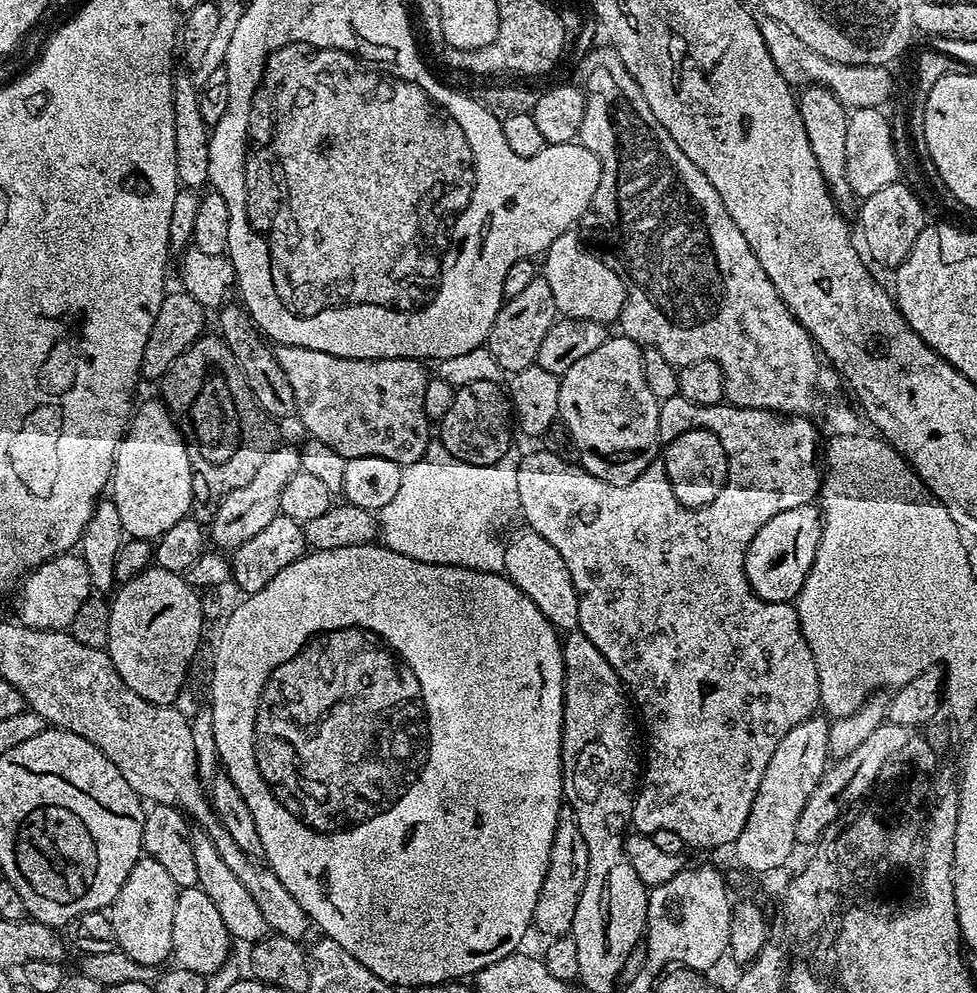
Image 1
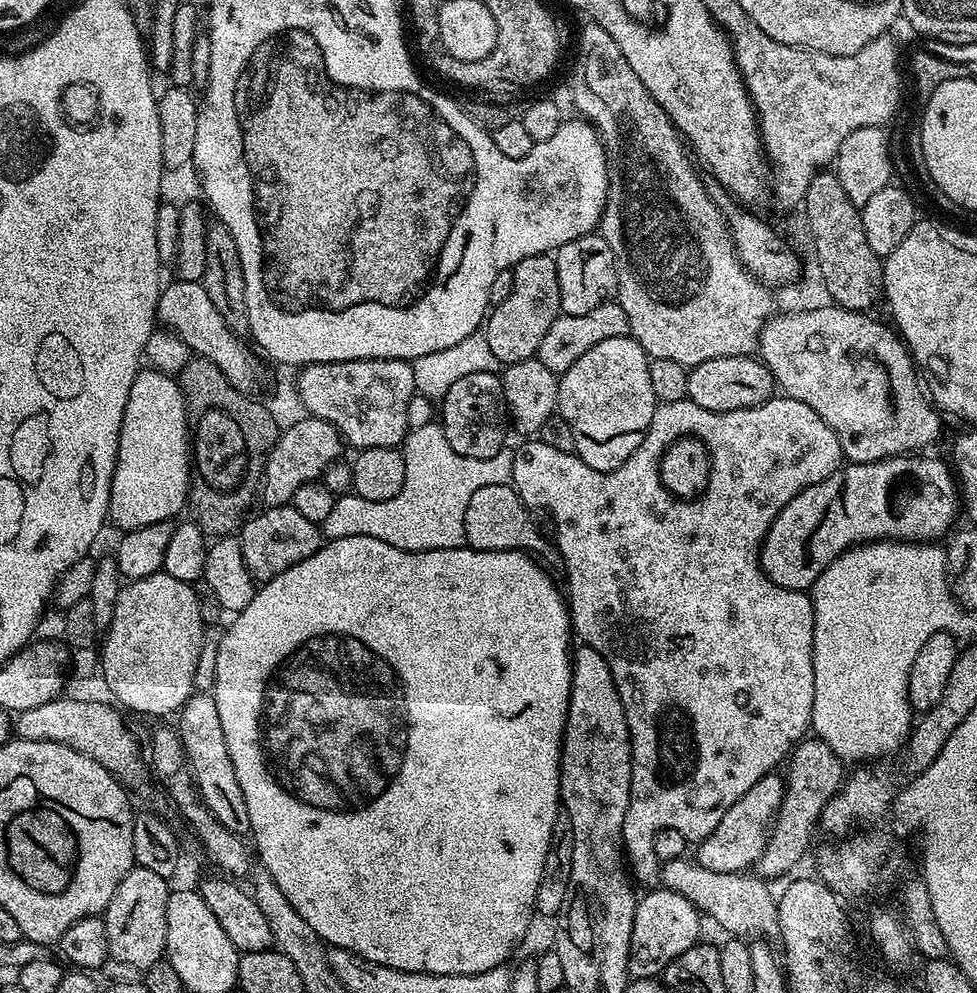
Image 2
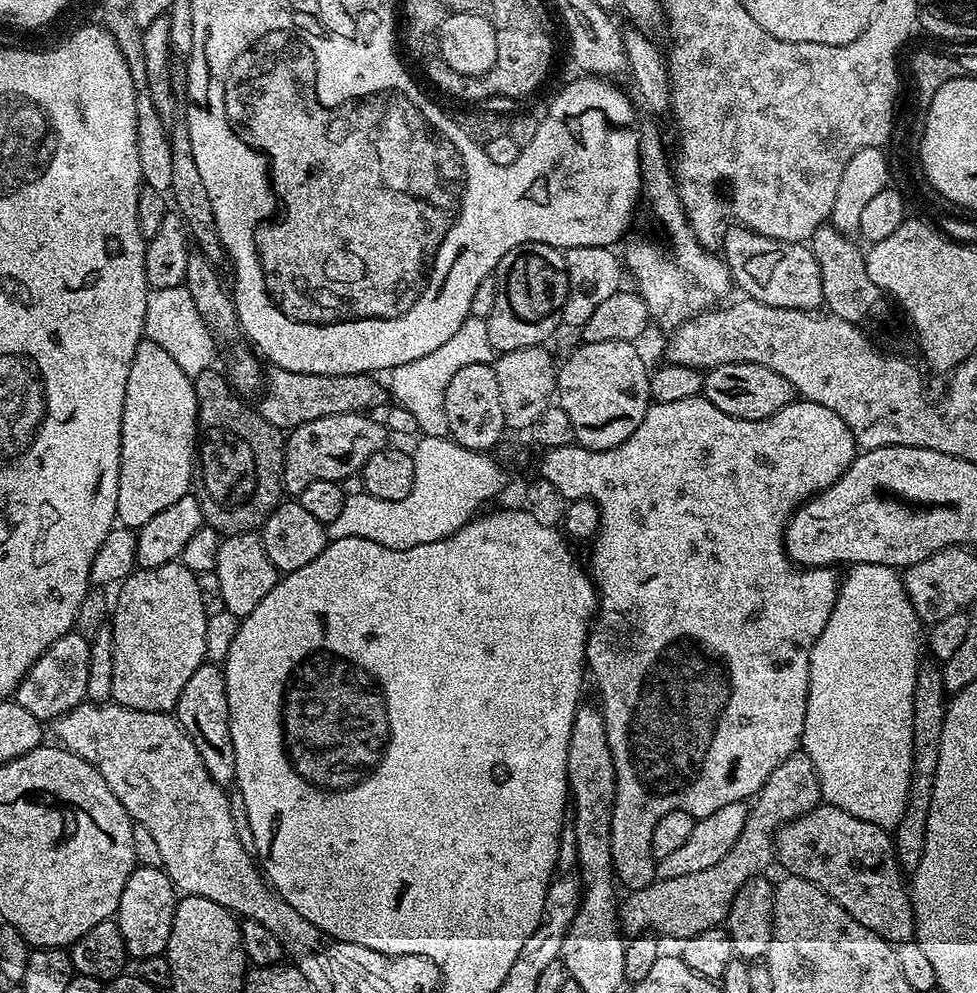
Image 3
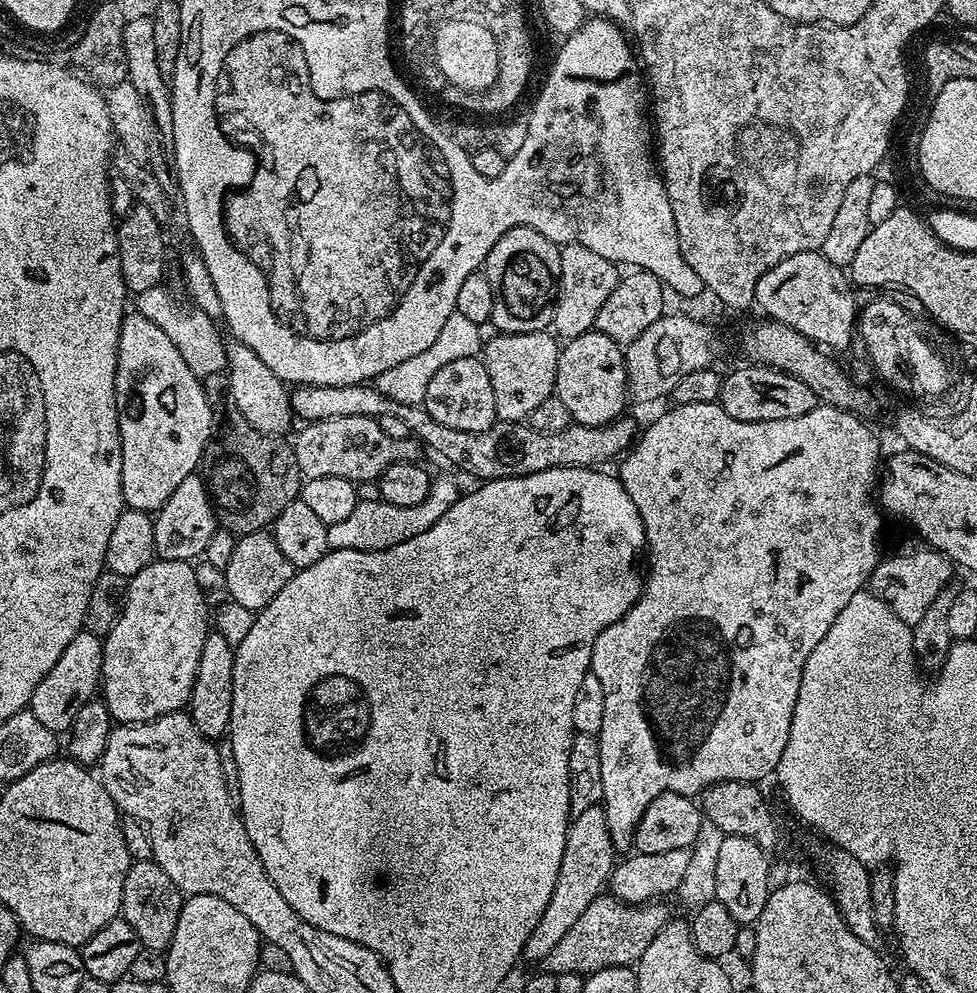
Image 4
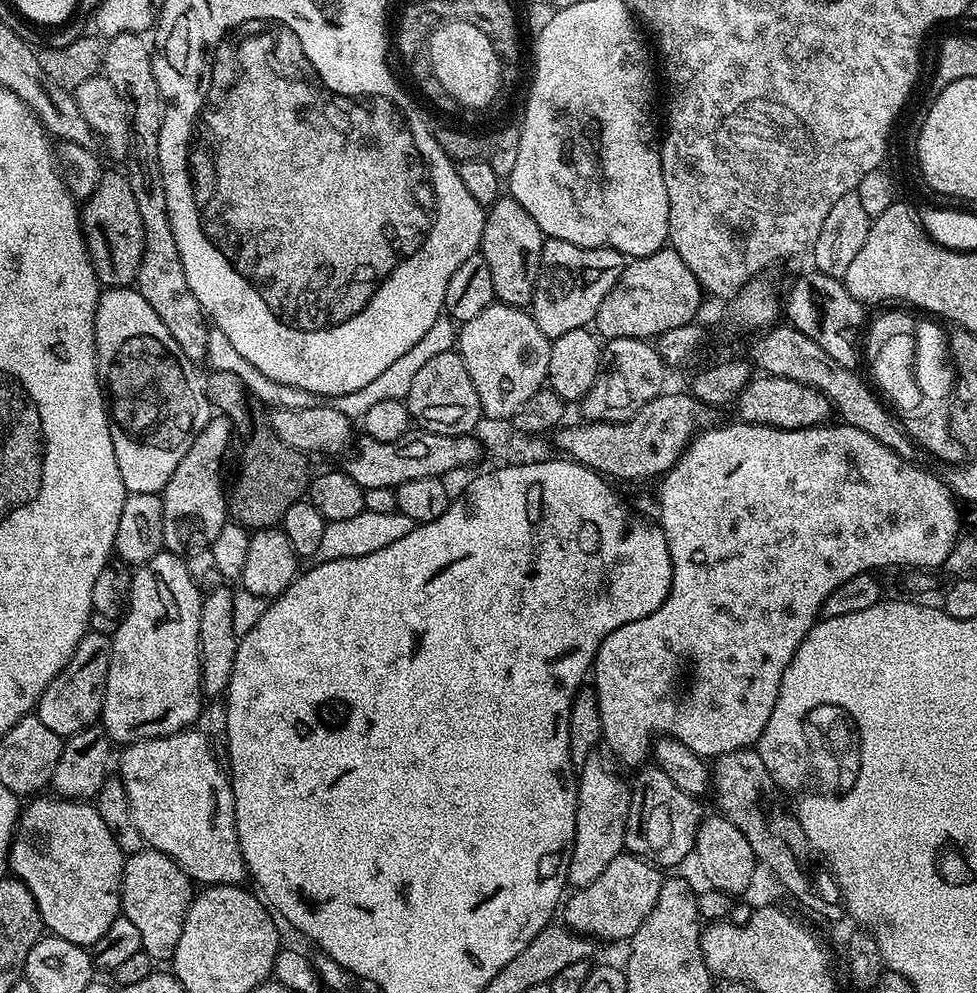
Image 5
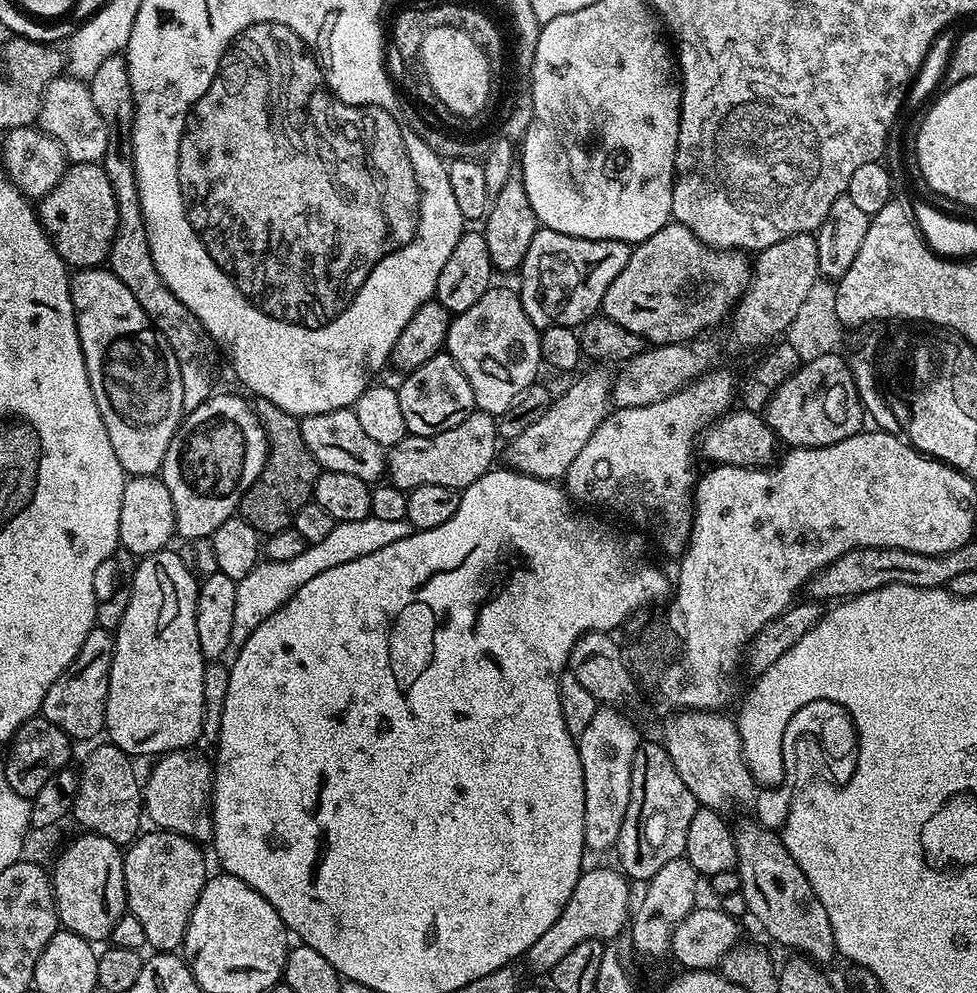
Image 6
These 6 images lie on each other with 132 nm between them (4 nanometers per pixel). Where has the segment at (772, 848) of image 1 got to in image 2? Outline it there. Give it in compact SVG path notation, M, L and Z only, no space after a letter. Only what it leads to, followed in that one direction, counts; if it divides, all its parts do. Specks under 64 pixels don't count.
M769 774L754 782L754 786L750 786L750 790L746 790L746 794L742 794L726 814L722 814L722 822L718 822L716 829L705 840L699 841L697 848L700 849L694 853L696 863L718 874L751 869L768 845L768 834L783 797L784 782L779 775Z

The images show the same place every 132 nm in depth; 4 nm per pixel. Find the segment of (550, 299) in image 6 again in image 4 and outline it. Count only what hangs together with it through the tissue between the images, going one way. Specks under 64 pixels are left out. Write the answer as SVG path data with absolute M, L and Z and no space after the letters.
M566 244L561 247L562 274L560 284L556 287L556 305L552 308L551 327L561 341L567 342L584 332L593 331L598 310L602 310L602 302L610 298L610 290L620 280L621 269L611 260L602 258L602 254L594 254L594 250L586 250L581 244Z

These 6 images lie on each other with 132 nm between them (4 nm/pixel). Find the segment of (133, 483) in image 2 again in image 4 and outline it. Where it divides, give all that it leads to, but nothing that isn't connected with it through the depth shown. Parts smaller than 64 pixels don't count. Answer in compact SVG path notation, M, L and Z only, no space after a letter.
M139 314L125 315L120 327L116 354L116 417L120 423L124 503L139 512L155 514L170 494L178 490L182 478L193 475L197 471L196 464L198 468L203 461L204 449L213 439L214 409L206 398L201 377L190 374L190 366L186 366L174 342L170 342L150 318Z

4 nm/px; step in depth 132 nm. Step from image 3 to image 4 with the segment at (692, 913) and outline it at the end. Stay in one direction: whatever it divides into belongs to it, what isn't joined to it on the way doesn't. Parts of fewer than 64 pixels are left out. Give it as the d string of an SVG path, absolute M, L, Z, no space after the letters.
M601 894L586 906L586 910L578 917L578 922L570 926L567 934L559 939L554 950L546 954L542 962L545 972L553 976L562 974L578 974L589 976L592 972L606 970L614 966L627 968L635 965L642 958L646 946L654 940L654 934L662 930L670 919L670 913L664 902L649 902L647 904L627 904L616 899L611 894Z

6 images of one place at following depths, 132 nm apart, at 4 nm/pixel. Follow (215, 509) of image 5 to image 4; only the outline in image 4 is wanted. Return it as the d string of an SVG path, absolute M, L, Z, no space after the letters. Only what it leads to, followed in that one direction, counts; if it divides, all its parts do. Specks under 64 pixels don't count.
M193 474L182 478L178 490L170 494L170 498L155 513L152 525L154 526L154 546L156 556L161 560L195 561L203 557L206 546L218 527L216 512L212 509L212 497L208 494L207 483L199 480L199 475Z

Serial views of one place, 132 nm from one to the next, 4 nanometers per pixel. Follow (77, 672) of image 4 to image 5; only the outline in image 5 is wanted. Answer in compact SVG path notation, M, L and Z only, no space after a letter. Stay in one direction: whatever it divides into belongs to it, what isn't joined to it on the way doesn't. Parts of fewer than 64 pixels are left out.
M91 630L85 632L74 654L70 654L70 662L62 666L54 682L46 686L39 702L34 705L34 715L62 738L78 734L78 730L86 730L91 724L97 723L100 711L104 708L104 687L111 657L112 641L109 637Z

